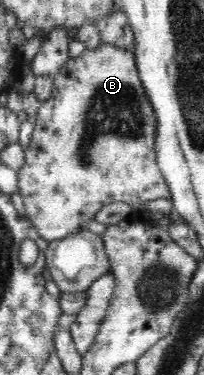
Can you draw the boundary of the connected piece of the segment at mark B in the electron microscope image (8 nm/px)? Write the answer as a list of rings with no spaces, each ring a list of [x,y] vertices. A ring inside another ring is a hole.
[[[100,44],[97,48],[87,49],[77,58],[70,58],[61,68],[59,74],[53,77],[53,90],[51,96],[41,103],[36,114],[36,123],[34,123],[34,132],[30,145],[24,148],[26,161],[17,171],[18,175],[18,194],[22,197],[26,216],[34,224],[36,231],[42,238],[52,243],[58,239],[64,239],[68,234],[81,231],[86,228],[89,221],[94,220],[98,211],[114,201],[123,201],[124,203],[134,204],[143,201],[150,201],[160,197],[170,198],[170,189],[166,185],[166,180],[160,172],[156,163],[156,155],[153,153],[154,143],[156,143],[156,134],[158,133],[158,119],[154,114],[154,108],[148,99],[145,87],[139,78],[135,57],[132,51],[116,47],[110,44]]]

